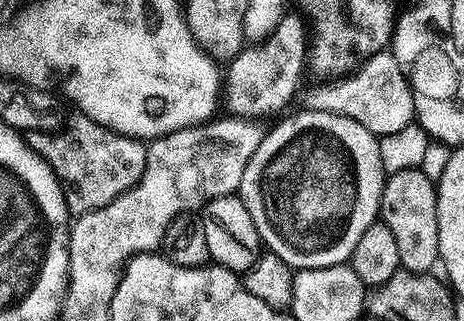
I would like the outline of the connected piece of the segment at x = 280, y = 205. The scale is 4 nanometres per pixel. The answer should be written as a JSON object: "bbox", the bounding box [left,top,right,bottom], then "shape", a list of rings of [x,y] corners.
{"bbox":[237,109,388,271],"shape":[[[303,109],[297,113],[267,129],[260,148],[252,152],[252,160],[244,168],[237,193],[252,216],[252,224],[256,224],[263,247],[280,256],[284,264],[295,271],[341,266],[349,263],[352,248],[356,248],[382,208],[382,189],[388,173],[382,166],[379,139],[348,116]]]}

